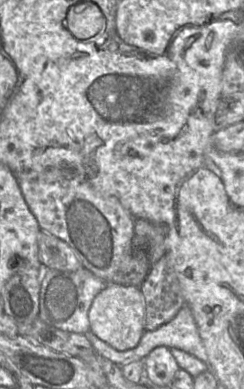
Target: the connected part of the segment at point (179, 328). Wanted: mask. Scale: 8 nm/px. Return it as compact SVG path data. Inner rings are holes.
M188 306L182 307L177 313L177 315L171 321L163 324L162 326L158 327L155 330L145 331L138 345L126 351L118 351L114 349L110 345L108 345L106 342L98 338L90 330L87 331L87 333L85 333L84 335L90 341L96 353L109 359L110 361L112 361L113 363L116 363L119 366L123 366L125 364L135 362L138 360L144 360L146 356L154 348L159 347L159 346L164 346L167 348L178 348L195 356L196 358L203 361L204 363L207 363L208 369L209 369L207 352L203 344L203 341L201 339L201 336L199 334L198 327L195 322L193 313Z

